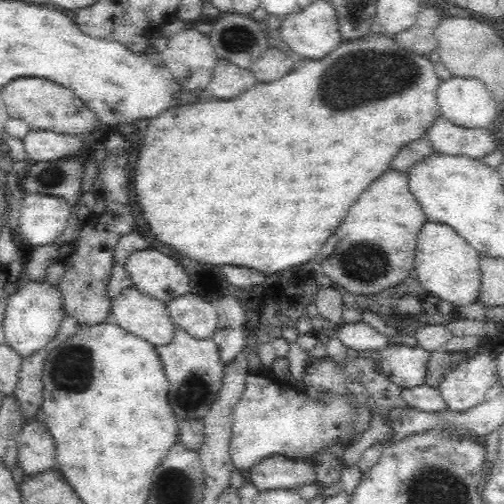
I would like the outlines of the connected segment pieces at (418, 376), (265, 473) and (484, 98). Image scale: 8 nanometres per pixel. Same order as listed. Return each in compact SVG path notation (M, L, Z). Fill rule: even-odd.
M389 345L379 353L382 356L380 370L386 380L393 382L399 387L416 387L426 384L430 351L424 350L420 346Z
M282 454L262 458L248 468L248 480L256 490L294 489L315 481L315 471L307 462Z
M448 76L436 85L435 95L439 114L458 126L471 129L487 128L497 114L497 100L487 86L476 77Z

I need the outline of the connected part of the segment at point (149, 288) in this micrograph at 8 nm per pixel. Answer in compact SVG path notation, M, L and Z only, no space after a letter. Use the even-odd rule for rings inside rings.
M151 247L132 254L125 260L123 268L130 287L155 302L166 304L189 293L189 276L179 264L178 258L159 247Z

